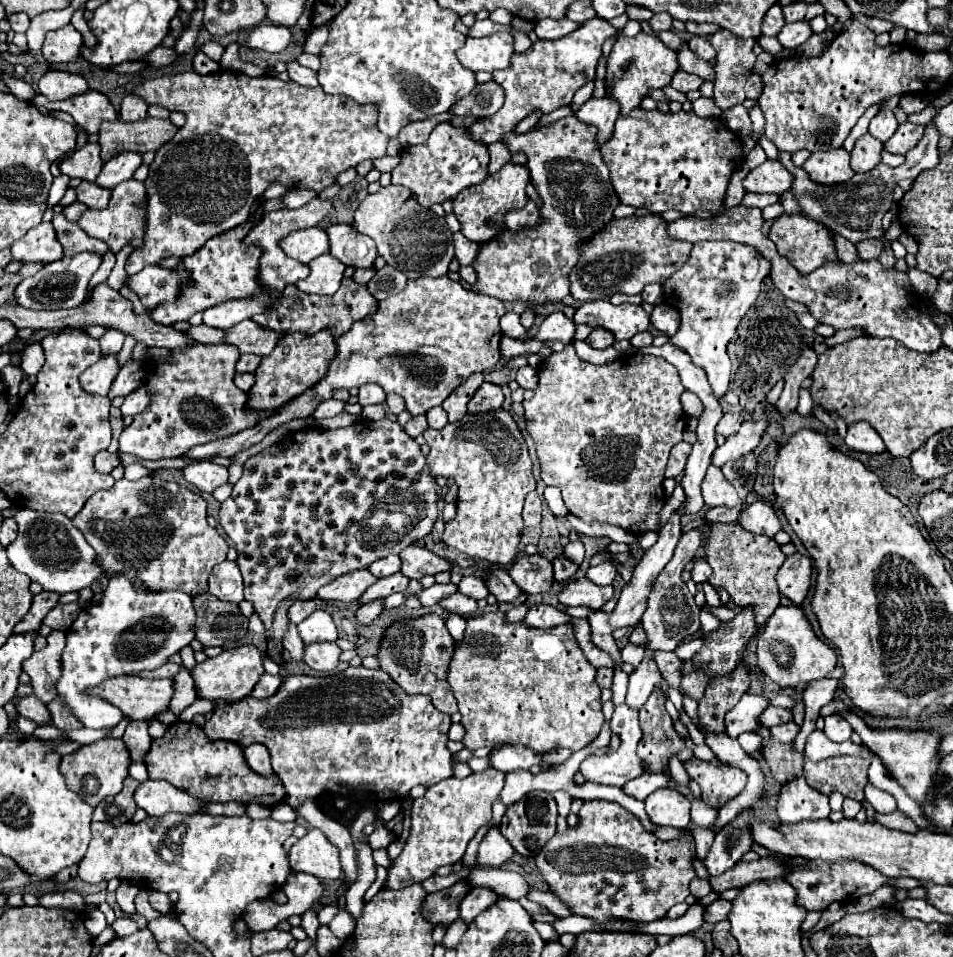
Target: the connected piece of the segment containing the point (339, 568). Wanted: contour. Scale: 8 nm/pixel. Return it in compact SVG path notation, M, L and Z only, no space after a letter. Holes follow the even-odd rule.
M387 418L377 420L371 424L367 422L355 422L347 428L337 428L337 430L321 430L321 428L303 428L299 432L287 434L283 436L279 442L275 442L273 446L265 448L263 452L251 456L245 462L243 468L243 476L237 480L237 484L233 486L231 496L221 504L219 510L219 524L225 530L225 534L233 540L239 556L237 556L237 566L243 574L243 582L245 582L245 600L249 600L255 606L255 612L259 614L259 618L265 624L265 636L269 640L269 648L267 648L267 656L273 658L277 664L283 662L283 636L285 636L285 626L289 626L289 618L287 618L287 610L295 600L313 600L317 596L317 590L329 582L333 582L335 578L349 574L353 570L361 570L367 568L369 564L373 564L379 558L385 558L389 554L399 554L403 548L419 542L421 538L425 538L433 524L439 518L439 494L437 494L437 482L431 476L431 470L427 466L427 456L421 452L421 446L405 434L405 430L397 424L391 422ZM383 512L385 518L377 518L373 522L373 516Z

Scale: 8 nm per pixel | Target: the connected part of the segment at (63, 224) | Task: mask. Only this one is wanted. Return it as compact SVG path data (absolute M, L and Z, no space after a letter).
M55 214L53 226L55 226L57 239L63 246L63 256L65 258L73 258L79 252L95 252L99 256L103 256L107 252L105 242L87 236L78 224L67 222L63 218L63 214Z

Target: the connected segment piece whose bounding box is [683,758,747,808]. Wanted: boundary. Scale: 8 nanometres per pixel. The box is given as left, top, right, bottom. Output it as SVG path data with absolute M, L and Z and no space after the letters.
M697 758L683 764L687 774L701 786L701 798L713 808L725 806L747 784L747 774L735 766L715 766Z

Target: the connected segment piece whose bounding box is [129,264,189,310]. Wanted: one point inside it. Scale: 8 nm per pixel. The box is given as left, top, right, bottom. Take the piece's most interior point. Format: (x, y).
(153, 285)

